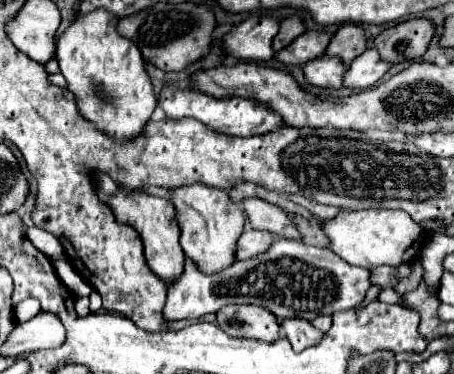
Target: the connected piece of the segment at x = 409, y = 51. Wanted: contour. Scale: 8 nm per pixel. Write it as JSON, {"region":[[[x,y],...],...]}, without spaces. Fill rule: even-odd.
{"region":[[[410,18],[394,24],[374,38],[380,58],[388,64],[400,64],[420,58],[434,34],[434,26],[426,18]]]}

